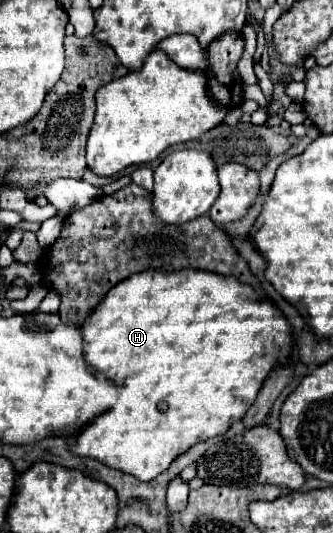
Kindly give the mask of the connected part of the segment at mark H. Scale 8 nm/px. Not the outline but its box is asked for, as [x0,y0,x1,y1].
[67,271,293,481]

